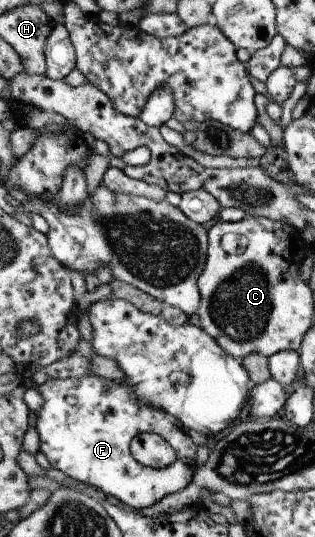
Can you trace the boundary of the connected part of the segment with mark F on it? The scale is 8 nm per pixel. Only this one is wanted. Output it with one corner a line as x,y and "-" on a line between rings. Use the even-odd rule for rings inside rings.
89,374
89,376
64,380
49,377
47,382
36,387
43,396
43,406
37,414
36,426
41,438
39,451
47,456
47,460
50,460
50,467
60,470
75,481
103,491
105,495
112,496
115,502
126,504
134,510
143,510
145,507
158,503
168,494
181,492
189,486
189,482
193,479
193,464
195,464
195,452
197,452
195,442
161,408
151,408
149,402
141,402
129,386
123,386
119,381
-
142,433
159,434
165,438
165,441
175,450
177,460
161,470
139,464
131,455
130,443
135,436

